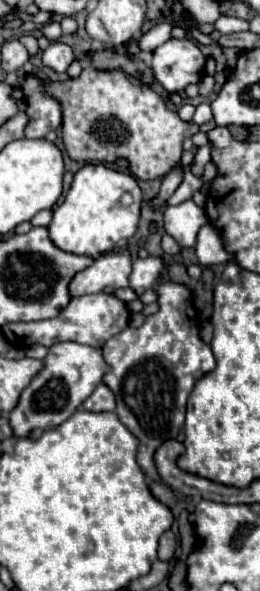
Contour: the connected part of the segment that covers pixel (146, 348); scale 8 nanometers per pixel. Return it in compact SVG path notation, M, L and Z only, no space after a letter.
M165 280L157 288L157 304L159 310L147 316L139 328L127 326L127 330L115 334L115 338L109 338L103 344L103 358L111 366L103 382L117 398L119 420L139 440L137 462L151 480L159 480L153 462L155 450L163 442L179 436L185 422L187 398L195 382L215 368L211 348L199 338L191 288Z

